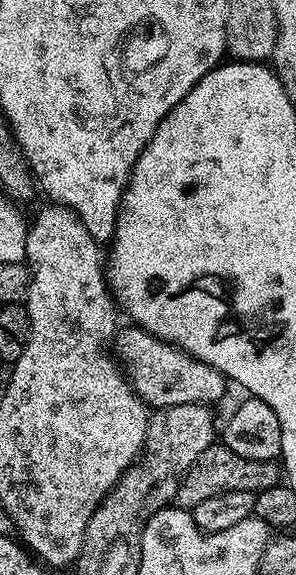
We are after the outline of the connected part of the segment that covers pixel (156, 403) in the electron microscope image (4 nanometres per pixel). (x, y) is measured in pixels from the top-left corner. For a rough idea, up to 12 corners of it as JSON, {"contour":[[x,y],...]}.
{"contour":[[143,328],[113,352],[155,410],[215,406],[229,381]]}

